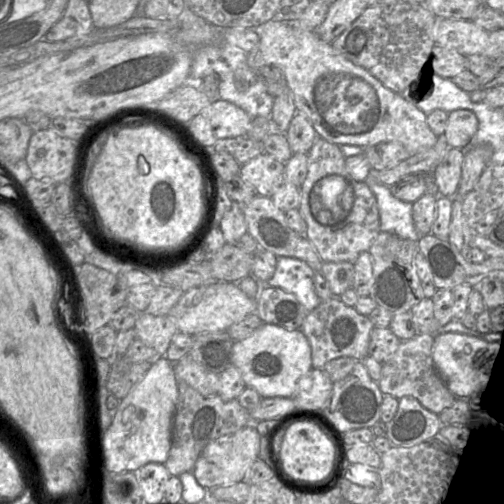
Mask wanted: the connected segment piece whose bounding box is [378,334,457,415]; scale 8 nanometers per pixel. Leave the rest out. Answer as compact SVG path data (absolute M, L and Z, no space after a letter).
M417 334L413 338L401 341L393 356L382 363L381 378L378 381L380 391L397 399L412 396L426 409L440 414L450 407L457 398L439 375L432 357L434 335Z

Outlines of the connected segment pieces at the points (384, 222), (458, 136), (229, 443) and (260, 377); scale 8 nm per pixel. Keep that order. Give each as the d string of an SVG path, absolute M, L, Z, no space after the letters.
M373 178L365 182L373 193L379 210L380 231L392 233L400 238L417 241L417 232L412 217L412 203L397 199L390 188Z
M469 110L448 112L448 124L443 136L450 147L464 149L478 130L478 119Z
M248 424L232 434L221 436L210 442L199 456L192 471L196 480L206 489L242 481L247 470L259 457L260 441L261 435L254 424Z
M262 323L248 337L234 341L231 363L241 372L246 384L254 388L261 397L293 397L299 380L307 375L312 366L311 346L301 329L287 329L276 324Z

